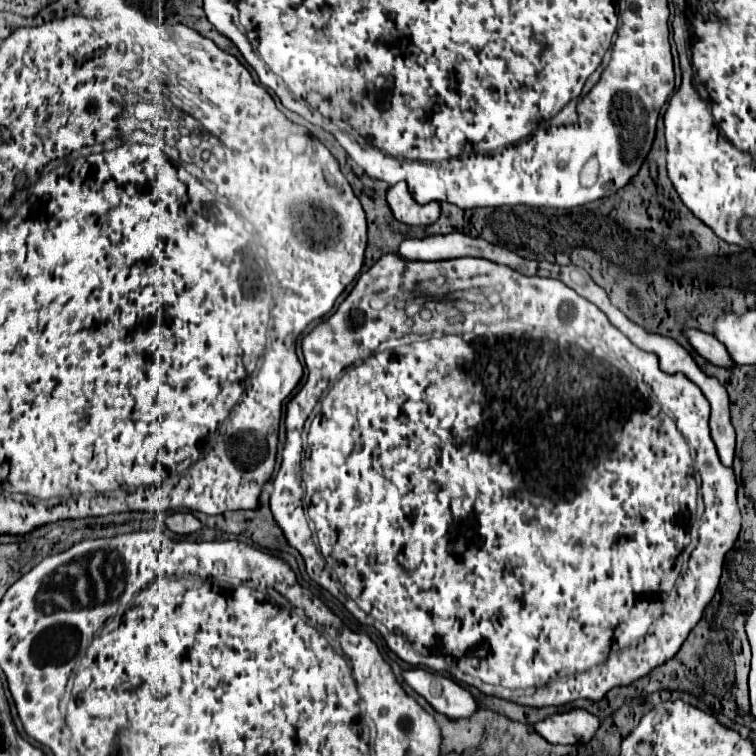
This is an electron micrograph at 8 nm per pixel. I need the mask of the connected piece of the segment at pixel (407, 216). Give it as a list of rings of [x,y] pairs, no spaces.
[[[398,182],[388,190],[388,204],[398,222],[408,226],[430,226],[440,218],[440,204],[428,202],[424,206],[416,204],[408,192],[406,182]]]

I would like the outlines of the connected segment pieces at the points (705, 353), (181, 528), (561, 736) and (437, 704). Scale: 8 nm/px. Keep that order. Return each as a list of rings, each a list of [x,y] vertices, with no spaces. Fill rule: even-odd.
[[[684,328],[682,330],[684,338],[690,342],[690,346],[702,356],[706,358],[708,362],[716,364],[716,366],[734,366],[734,362],[730,360],[728,352],[724,350],[724,346],[712,336],[712,334],[704,334],[700,330],[694,330],[694,328]]]
[[[175,512],[166,518],[166,526],[174,534],[190,534],[202,528],[202,524],[192,516],[192,513]]]
[[[572,708],[568,712],[556,712],[534,724],[536,732],[552,744],[576,744],[588,742],[598,730],[600,718],[582,710]]]
[[[412,668],[402,672],[404,682],[416,690],[426,702],[440,714],[448,718],[466,718],[476,712],[476,702],[468,690],[460,688],[454,680],[426,672],[422,668]]]

